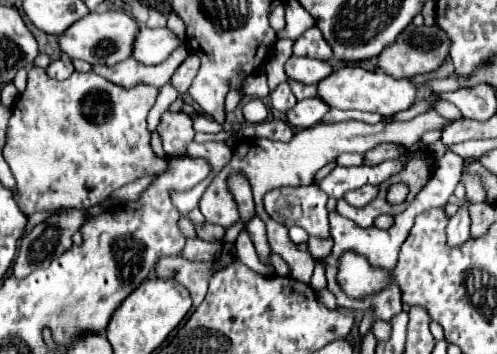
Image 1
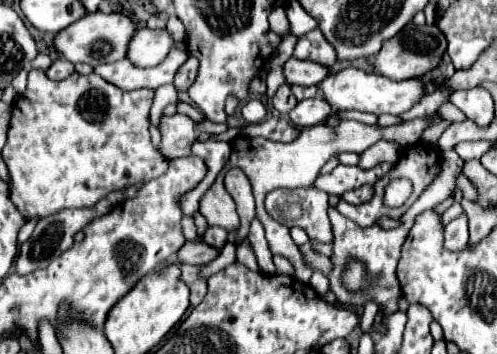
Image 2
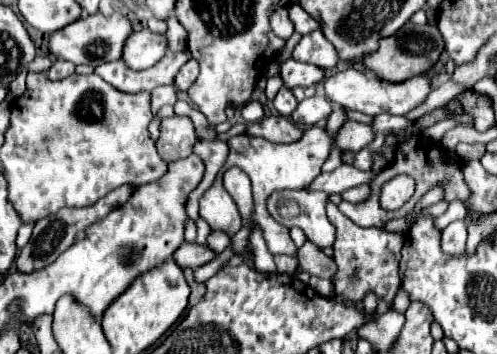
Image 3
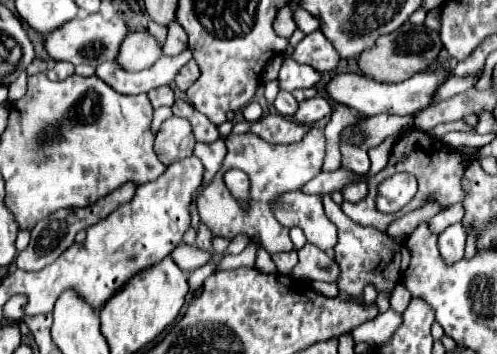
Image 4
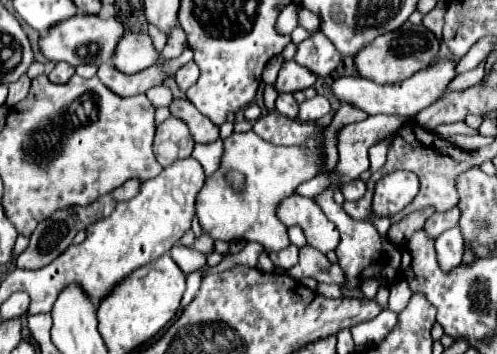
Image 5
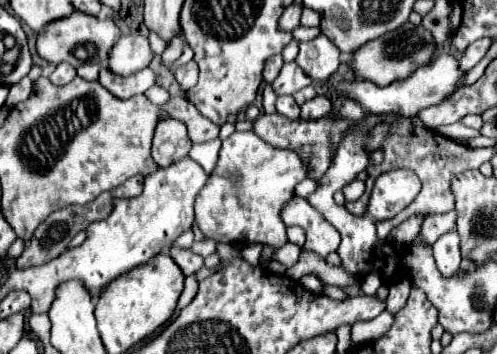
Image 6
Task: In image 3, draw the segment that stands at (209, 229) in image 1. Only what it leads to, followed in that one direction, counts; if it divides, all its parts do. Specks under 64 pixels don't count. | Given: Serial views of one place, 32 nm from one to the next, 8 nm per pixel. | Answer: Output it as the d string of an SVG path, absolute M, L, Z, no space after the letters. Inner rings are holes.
M210 230L210 234L208 234L208 246L210 246L210 248L226 248L226 244L228 244L226 232Z

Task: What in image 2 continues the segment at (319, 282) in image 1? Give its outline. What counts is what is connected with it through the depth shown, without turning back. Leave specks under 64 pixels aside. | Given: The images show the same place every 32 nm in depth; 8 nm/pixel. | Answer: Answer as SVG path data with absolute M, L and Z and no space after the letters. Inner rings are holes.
M315 271L310 279L309 285L314 288L317 294L320 292L328 292L330 289L330 283L320 271Z

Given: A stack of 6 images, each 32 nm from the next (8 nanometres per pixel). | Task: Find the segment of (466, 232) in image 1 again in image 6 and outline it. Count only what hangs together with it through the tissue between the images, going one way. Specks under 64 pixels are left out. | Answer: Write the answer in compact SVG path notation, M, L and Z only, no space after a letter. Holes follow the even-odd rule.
M450 230L446 234L442 234L436 242L434 242L434 258L436 258L436 266L440 268L440 272L444 272L444 276L454 276L460 268L460 236L456 230Z

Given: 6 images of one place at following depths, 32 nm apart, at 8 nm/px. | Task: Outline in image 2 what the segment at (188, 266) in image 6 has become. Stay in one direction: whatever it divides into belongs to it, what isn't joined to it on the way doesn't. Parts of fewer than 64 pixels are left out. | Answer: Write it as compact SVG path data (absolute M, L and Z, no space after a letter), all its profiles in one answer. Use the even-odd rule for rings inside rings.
M194 240L194 242L186 242L184 248L178 252L178 260L184 260L186 264L208 264L212 262L220 252L202 242L202 240Z

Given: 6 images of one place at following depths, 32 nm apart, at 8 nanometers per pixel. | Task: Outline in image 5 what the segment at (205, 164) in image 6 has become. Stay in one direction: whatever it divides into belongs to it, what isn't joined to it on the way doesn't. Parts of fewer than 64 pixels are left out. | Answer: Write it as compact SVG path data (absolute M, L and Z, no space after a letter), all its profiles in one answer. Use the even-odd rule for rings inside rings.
M218 138L216 142L210 142L210 144L196 144L192 156L204 166L206 178L210 178L210 176L218 170L218 166L220 166L220 158L222 158L222 140Z

